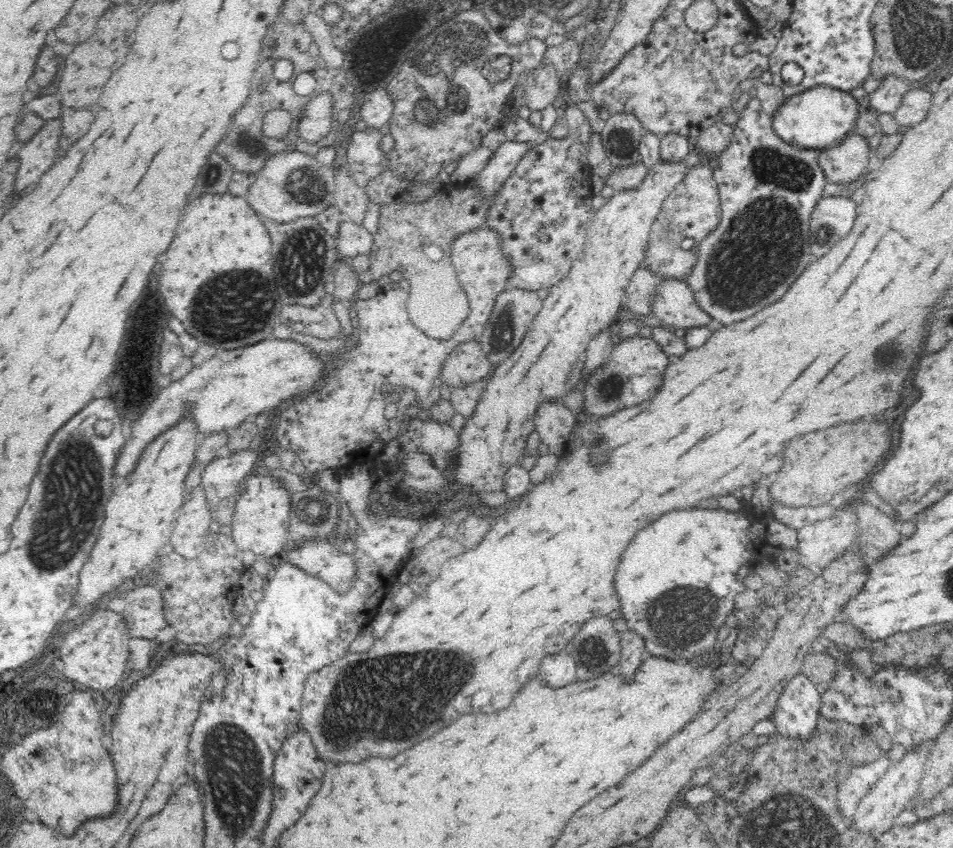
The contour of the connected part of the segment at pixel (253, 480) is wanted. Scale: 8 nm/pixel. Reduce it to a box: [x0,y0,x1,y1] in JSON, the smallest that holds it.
[232,474,292,556]

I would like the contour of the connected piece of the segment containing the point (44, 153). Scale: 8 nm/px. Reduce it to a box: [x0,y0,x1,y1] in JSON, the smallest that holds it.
[16,120,62,192]

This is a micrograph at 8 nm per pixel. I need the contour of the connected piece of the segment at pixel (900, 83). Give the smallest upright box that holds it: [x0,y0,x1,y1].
[869,75,909,113]

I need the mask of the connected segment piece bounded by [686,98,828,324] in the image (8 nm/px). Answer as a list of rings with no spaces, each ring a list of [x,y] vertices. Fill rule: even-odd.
[[[757,98],[750,99],[742,112],[738,112],[738,116],[738,121],[733,125],[734,136],[728,149],[716,156],[718,166],[713,169],[722,200],[722,222],[700,244],[698,262],[686,278],[696,303],[722,324],[746,320],[748,316],[762,310],[766,304],[776,302],[812,262],[808,222],[828,184],[819,164],[820,150],[802,149],[778,137],[772,130],[772,116],[763,111]]]

